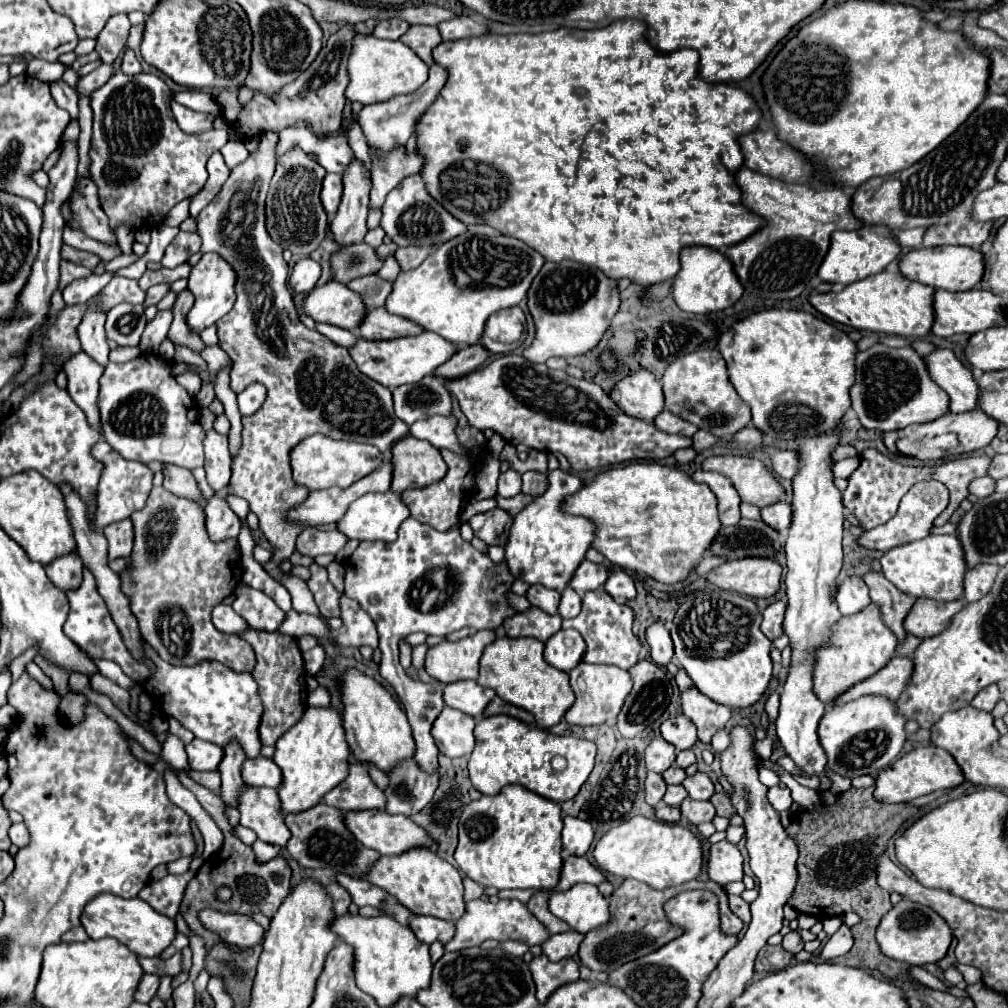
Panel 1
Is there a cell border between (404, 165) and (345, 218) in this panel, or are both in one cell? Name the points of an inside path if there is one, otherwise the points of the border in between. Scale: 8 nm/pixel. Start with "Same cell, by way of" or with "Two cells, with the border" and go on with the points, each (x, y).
Two cells, with the border (370, 171), (372, 184), (371, 191), (368, 197), (370, 211)

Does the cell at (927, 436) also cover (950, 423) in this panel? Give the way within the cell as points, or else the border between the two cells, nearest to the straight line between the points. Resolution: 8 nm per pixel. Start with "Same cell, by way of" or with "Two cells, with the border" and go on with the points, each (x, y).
Same cell, by way of (937, 428)

